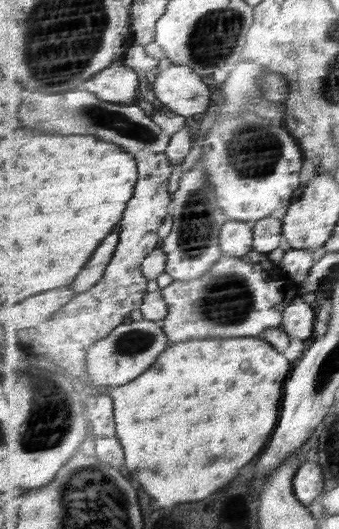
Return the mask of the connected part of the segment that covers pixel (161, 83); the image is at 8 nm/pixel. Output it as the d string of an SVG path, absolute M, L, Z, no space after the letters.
M173 64L167 70L159 71L153 85L157 98L165 104L165 109L183 116L203 114L211 106L211 88L205 84L207 80L197 74L189 65Z

